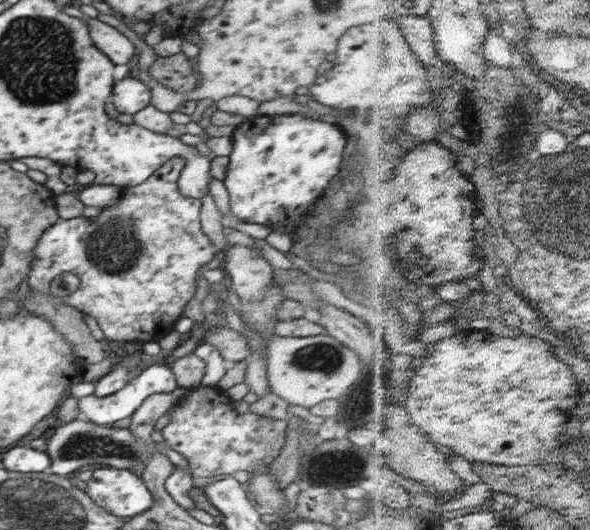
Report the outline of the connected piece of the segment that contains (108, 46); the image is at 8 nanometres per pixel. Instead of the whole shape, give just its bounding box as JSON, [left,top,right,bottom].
[85,18,135,64]

